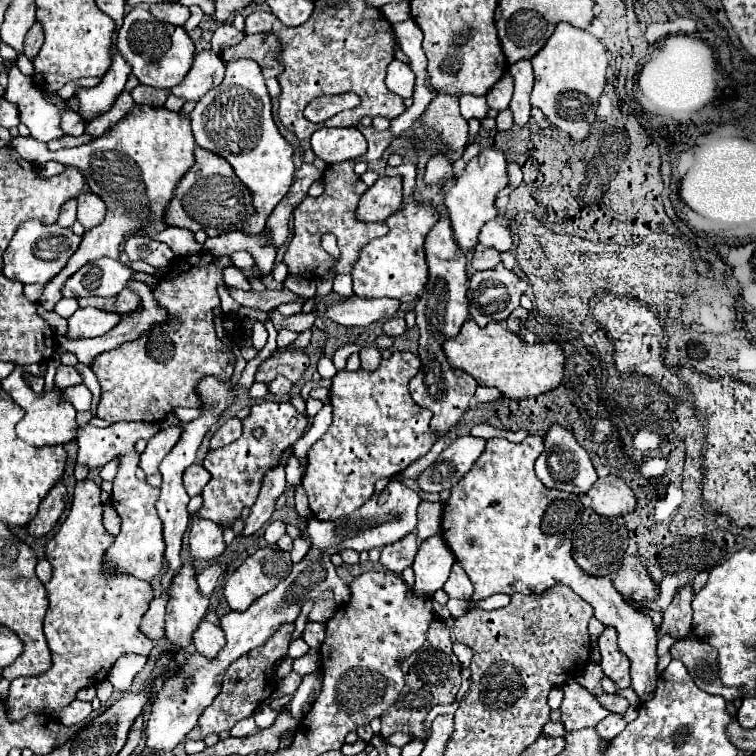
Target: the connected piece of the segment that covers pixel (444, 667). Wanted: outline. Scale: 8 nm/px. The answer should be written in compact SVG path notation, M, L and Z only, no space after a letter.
M435 620L429 626L429 634L421 650L411 654L401 662L401 670L405 674L405 686L397 698L397 702L381 716L381 734L389 738L395 732L405 732L411 738L427 740L429 732L425 728L425 718L429 710L437 704L455 702L455 694L461 688L461 666L457 656L451 650L451 630L443 620Z

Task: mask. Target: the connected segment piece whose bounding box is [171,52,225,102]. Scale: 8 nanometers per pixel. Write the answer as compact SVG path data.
M213 52L195 54L195 62L181 84L171 92L187 102L199 102L213 86L217 86L225 76L225 64Z

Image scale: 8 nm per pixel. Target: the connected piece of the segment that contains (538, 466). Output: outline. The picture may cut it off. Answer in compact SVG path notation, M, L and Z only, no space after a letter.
M553 422L545 434L545 450L535 462L535 472L537 472L537 478L547 488L557 488L557 490L573 492L573 494L585 494L597 480L597 472L589 460L587 450L577 444L577 438L571 430L567 430L565 426L557 422Z

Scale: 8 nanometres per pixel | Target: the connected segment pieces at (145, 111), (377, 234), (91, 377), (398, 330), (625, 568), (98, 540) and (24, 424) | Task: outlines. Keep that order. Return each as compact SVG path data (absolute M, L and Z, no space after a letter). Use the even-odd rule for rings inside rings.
M135 106L125 122L119 122L113 130L95 138L91 144L77 148L63 148L51 152L47 144L38 142L31 136L17 136L11 139L10 146L19 155L33 165L42 165L50 160L63 162L67 166L75 166L85 174L85 180L107 206L107 214L101 226L87 230L77 252L67 260L65 270L61 270L55 278L51 278L45 288L39 304L45 310L53 310L55 304L63 298L61 290L67 278L77 272L87 262L99 258L117 258L121 242L139 230L145 236L155 236L169 228L165 222L167 206L173 198L173 192L185 176L185 172L195 164L195 140L191 134L189 118L167 108L151 108L151 106Z
M357 126L359 130L363 130L368 144L367 152L354 160L349 162L339 162L339 164L331 164L325 172L323 172L323 178L325 178L325 194L321 194L319 198L311 198L307 196L293 212L293 238L287 246L287 252L283 256L283 262L287 264L289 272L295 274L295 276L301 276L301 278L307 278L307 280L317 280L317 278L323 278L327 276L331 270L335 274L351 274L353 270L353 264L357 262L357 256L361 254L361 250L375 238L381 238L387 234L387 224L365 224L365 222L359 222L355 218L355 208L357 208L357 200L359 196L367 190L365 182L361 178L355 176L353 172L353 166L359 161L373 161L379 159L379 156L383 154L383 150L389 146L389 142L393 140L393 136L389 134L389 130L383 130L383 132L375 132L372 126L365 127ZM325 232L333 232L337 236L337 242L339 242L339 258L335 256L329 256L319 240Z
M79 362L75 368L77 368L77 372L83 376L83 384L85 384L85 386L87 386L87 388L93 392L93 400L90 412L93 416L96 416L97 404L99 403L101 396L99 382L97 382L95 374L91 372L91 368L87 368L85 364L81 364L81 362Z
M391 318L383 324L383 332L387 336L399 336L405 332L405 320L403 318Z
M625 554L623 556L623 564L617 570L615 578L613 578L613 586L627 598L627 602L641 614L647 614L649 608L641 602L637 602L633 598L635 592L643 592L643 600L645 602L655 602L659 596L659 588L653 582L649 570L639 562L639 558L635 554Z
M81 480L75 486L75 496L71 504L71 512L61 524L59 532L45 544L45 556L53 566L53 576L45 584L49 608L45 614L45 638L51 650L51 668L37 676L15 678L9 686L9 696L5 698L5 706L9 706L9 718L17 720L25 714L37 712L39 708L47 710L63 710L75 700L75 694L81 688L95 686L103 682L113 668L113 664L123 654L143 654L147 656L153 648L153 640L141 632L141 618L149 610L153 596L153 588L149 582L137 580L129 574L107 574L105 554L113 546L115 536L109 534L103 526L103 504L99 500L101 488L91 480Z
M17 366L7 378L1 380L1 388L25 410L23 420L17 424L17 434L33 444L33 446L47 446L47 444L65 444L75 438L77 424L75 424L75 408L69 402L59 400L57 388L49 394L35 394L21 378L21 368Z

